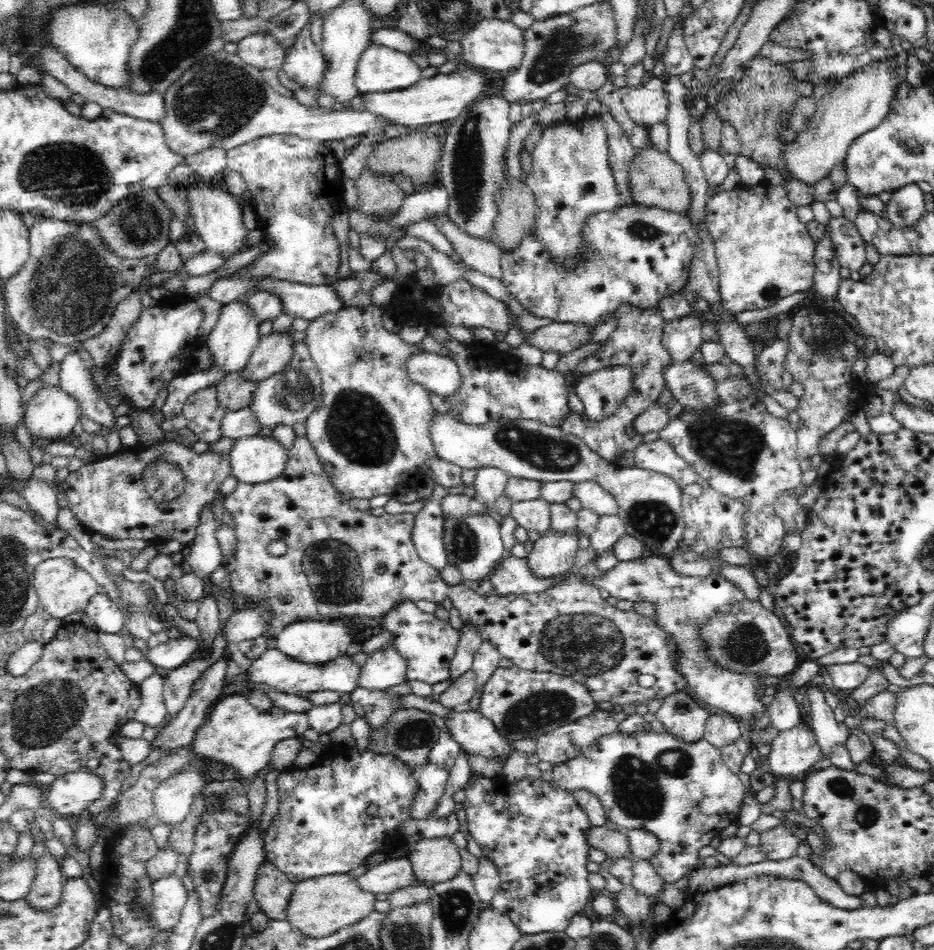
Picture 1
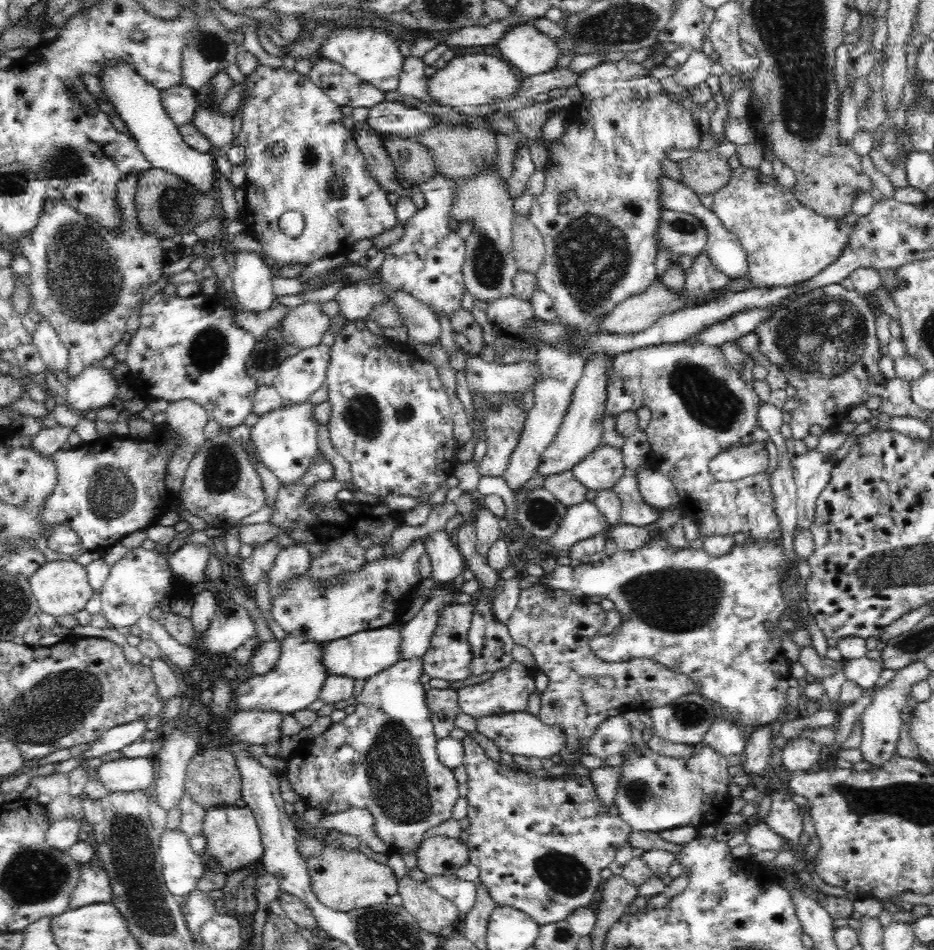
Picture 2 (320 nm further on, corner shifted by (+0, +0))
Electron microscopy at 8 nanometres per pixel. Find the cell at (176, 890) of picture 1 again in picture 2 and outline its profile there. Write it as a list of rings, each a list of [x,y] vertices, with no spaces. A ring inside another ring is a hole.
[[[165,829],[160,838],[164,882],[177,899],[196,890],[206,872],[204,859],[190,847],[190,839],[178,829]]]

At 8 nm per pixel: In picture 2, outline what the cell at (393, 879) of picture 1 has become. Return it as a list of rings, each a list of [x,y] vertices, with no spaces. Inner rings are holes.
[[[455,874],[430,876],[424,880],[427,886],[436,890],[442,897],[450,900],[462,913],[468,913],[477,900],[477,883],[462,880]]]

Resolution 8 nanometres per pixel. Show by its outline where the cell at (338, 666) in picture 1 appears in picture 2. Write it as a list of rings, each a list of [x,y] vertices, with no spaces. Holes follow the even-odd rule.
[[[398,620],[391,626],[363,630],[326,643],[322,650],[322,661],[326,665],[328,675],[346,675],[354,680],[366,680],[396,664],[400,660],[400,634],[404,624],[404,621]]]

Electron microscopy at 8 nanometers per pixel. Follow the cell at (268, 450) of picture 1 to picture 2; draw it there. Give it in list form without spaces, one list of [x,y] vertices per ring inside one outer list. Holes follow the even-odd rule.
[[[310,401],[303,403],[268,412],[251,428],[250,439],[255,444],[257,460],[278,477],[281,486],[296,484],[306,474],[312,460],[321,454],[320,447],[318,447],[320,425],[314,416],[315,407]]]

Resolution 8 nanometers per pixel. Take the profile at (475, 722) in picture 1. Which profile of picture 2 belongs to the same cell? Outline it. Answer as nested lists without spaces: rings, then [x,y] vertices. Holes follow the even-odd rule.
[[[528,711],[484,716],[476,720],[478,732],[492,740],[501,752],[510,753],[510,755],[550,759],[552,755],[559,754],[566,746],[566,735],[558,725],[550,726],[542,722],[539,715]]]

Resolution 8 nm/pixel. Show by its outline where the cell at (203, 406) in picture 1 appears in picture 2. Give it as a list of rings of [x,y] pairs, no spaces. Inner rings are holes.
[[[208,290],[190,298],[168,296],[162,291],[154,294],[140,309],[140,328],[129,342],[125,361],[129,368],[129,382],[149,399],[163,398],[169,403],[194,401],[207,411],[210,421],[214,420],[224,428],[244,424],[253,412],[252,400],[259,387],[256,379],[246,371],[257,341],[250,332],[234,323],[234,316],[235,313],[230,312],[221,299]]]

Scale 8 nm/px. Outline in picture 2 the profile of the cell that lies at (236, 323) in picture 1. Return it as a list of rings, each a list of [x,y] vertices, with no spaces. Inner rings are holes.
[[[238,251],[234,254],[231,278],[234,294],[242,311],[259,313],[272,308],[276,299],[273,281],[276,273],[256,251]]]

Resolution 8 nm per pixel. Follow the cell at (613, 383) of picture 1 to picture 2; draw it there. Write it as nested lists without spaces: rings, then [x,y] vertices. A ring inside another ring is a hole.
[[[678,343],[632,350],[616,356],[608,368],[607,381],[606,416],[618,416],[626,411],[636,413],[644,406],[650,409],[652,419],[646,430],[650,452],[644,464],[658,469],[674,483],[680,499],[686,502],[685,512],[693,516],[701,528],[700,537],[734,536],[742,532],[748,539],[778,541],[782,529],[774,509],[776,499],[770,487],[770,472],[766,470],[737,481],[722,482],[716,480],[709,469],[709,461],[726,447],[747,445],[750,441],[765,444],[770,440],[770,435],[759,424],[758,410],[762,403],[752,381],[742,380],[740,373],[728,365],[718,346]]]

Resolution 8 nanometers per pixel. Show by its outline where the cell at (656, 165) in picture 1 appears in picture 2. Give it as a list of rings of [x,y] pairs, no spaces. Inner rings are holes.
[[[712,151],[694,152],[689,159],[678,162],[683,179],[680,184],[698,194],[714,194],[724,188],[733,172],[728,160]]]

